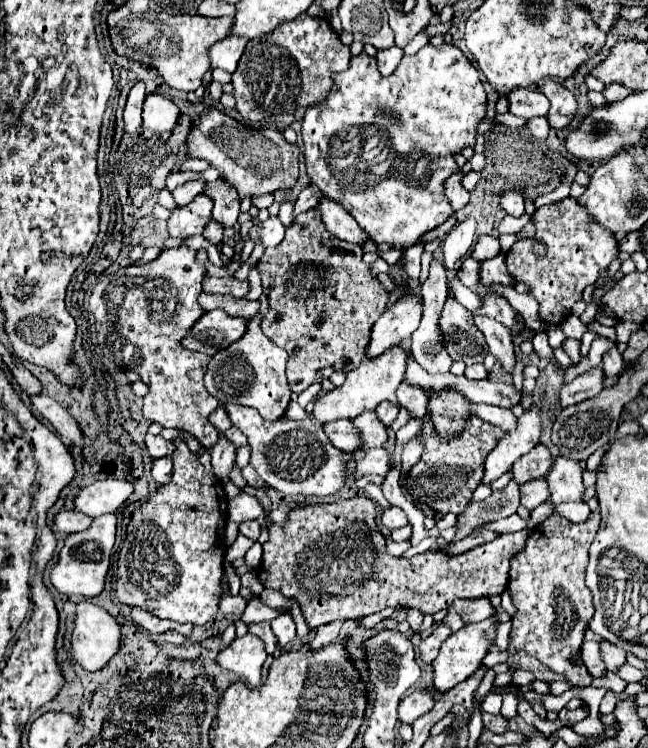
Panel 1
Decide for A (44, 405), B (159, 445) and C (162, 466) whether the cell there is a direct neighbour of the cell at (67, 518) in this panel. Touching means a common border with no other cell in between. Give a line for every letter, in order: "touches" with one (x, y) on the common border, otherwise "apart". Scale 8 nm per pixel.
A: apart
B: apart
C: apart

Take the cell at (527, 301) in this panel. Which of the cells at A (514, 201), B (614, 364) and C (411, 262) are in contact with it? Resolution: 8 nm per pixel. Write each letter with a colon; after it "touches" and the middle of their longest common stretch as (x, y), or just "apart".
A: apart
B: apart
C: apart

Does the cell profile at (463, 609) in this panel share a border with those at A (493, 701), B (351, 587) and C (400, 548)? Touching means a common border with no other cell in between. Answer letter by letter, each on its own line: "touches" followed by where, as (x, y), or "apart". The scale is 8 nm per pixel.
A: apart
B: touches (468, 598)
C: apart

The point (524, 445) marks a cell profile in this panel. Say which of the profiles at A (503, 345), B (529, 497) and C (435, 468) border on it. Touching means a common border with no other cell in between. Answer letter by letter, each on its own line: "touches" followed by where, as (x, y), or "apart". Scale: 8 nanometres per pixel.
A: apart
B: apart
C: touches (487, 456)

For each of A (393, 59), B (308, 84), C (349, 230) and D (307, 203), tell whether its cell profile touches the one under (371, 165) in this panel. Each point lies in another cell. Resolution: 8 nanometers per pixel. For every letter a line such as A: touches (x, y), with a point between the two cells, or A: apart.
A: touches (392, 72)
B: touches (329, 91)
C: touches (349, 214)
D: touches (317, 188)

